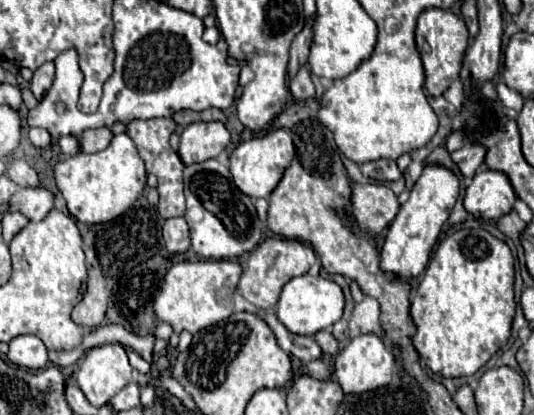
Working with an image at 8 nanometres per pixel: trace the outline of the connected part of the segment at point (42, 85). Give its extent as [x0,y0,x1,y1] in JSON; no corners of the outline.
[32,61,54,99]

